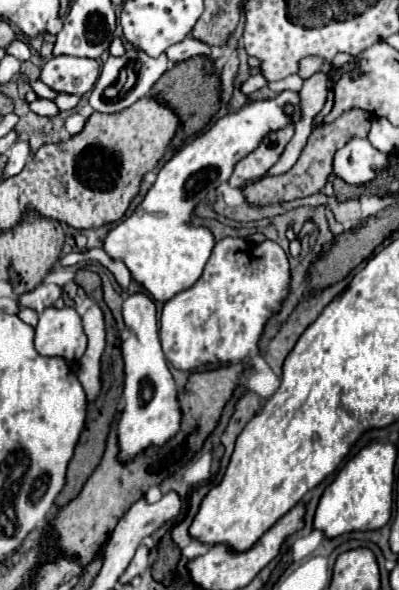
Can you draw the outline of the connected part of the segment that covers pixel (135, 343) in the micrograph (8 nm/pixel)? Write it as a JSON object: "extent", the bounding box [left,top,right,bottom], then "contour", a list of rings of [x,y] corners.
{"extent":[119,291,181,461],"contour":[[[137,291],[123,303],[123,319],[131,337],[123,341],[125,359],[125,407],[119,421],[119,459],[129,461],[139,451],[151,445],[163,445],[169,441],[181,423],[181,411],[177,405],[177,387],[165,363],[159,335],[157,335],[157,307],[147,293]]]}

